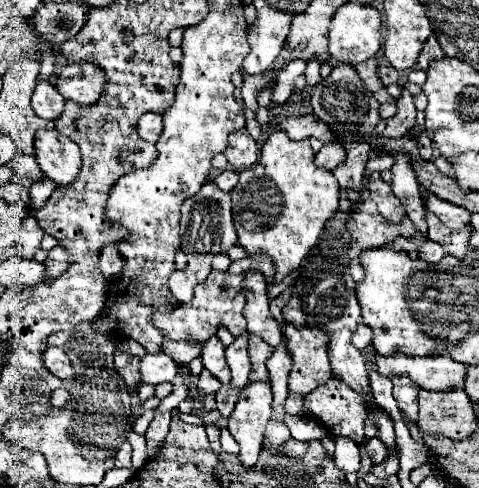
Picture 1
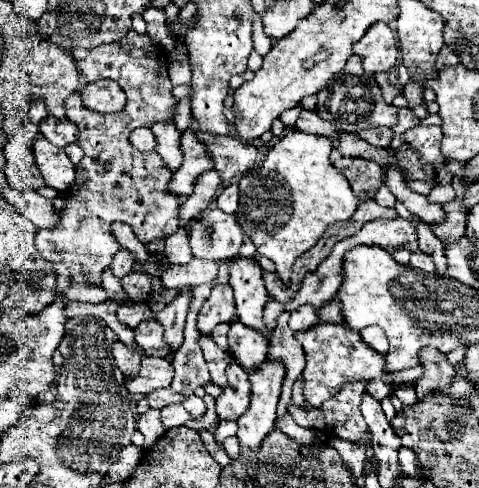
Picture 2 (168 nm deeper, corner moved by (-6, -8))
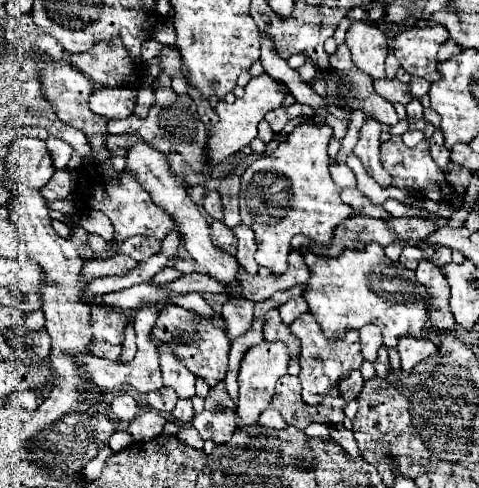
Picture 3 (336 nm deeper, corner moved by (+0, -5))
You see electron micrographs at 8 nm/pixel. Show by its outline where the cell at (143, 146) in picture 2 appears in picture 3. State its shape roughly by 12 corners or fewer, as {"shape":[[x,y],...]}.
{"shape":[[110,135],[106,137],[106,149],[110,155],[126,155],[126,145],[130,145],[130,137]]}

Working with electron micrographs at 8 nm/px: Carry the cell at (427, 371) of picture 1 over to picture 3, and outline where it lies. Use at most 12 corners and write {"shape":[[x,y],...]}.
{"shape":[[310,312],[291,325],[300,339],[306,405],[360,369],[358,331],[328,339]]}

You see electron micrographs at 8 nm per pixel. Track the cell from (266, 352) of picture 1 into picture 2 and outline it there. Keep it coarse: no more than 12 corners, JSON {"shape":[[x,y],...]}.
{"shape":[[230,324],[230,352],[246,372],[258,372],[268,358],[260,332]]}

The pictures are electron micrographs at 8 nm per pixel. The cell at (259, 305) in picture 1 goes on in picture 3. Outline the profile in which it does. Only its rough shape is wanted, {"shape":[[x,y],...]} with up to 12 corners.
{"shape":[[136,141],[126,169],[178,225],[202,271],[238,289],[232,255],[162,153]]}

